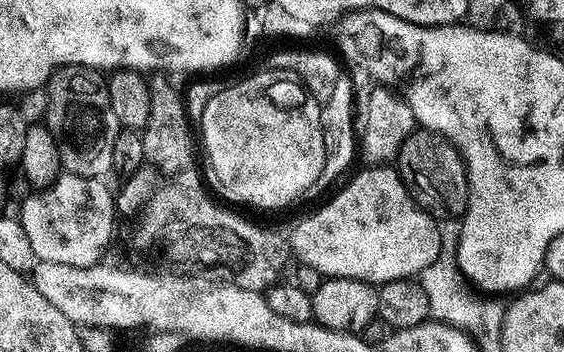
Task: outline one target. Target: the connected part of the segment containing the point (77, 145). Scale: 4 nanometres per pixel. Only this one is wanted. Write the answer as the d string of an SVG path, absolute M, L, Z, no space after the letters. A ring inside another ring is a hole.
M63 67L55 71L47 84L49 107L46 109L44 126L51 129L55 137L55 145L59 145L61 166L68 174L82 175L88 179L100 179L113 171L111 156L115 145L115 137L123 129L119 117L115 117L115 109L111 109L111 97L107 79L102 72L91 67Z

